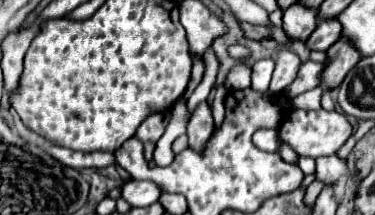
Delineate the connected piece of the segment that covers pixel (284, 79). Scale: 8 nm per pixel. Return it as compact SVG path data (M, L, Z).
M282 50L276 56L276 70L274 70L274 76L270 82L270 90L272 92L284 92L284 88L290 86L292 80L296 78L300 66L302 66L302 60L298 54Z

